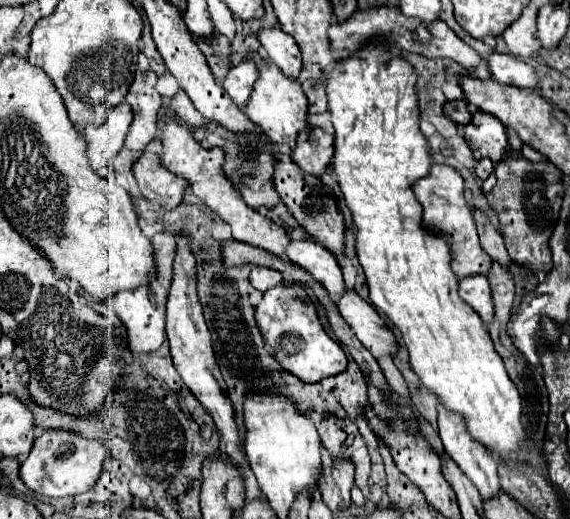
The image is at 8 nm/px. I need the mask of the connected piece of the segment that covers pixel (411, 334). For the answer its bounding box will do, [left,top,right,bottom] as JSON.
[325,38,525,500]

